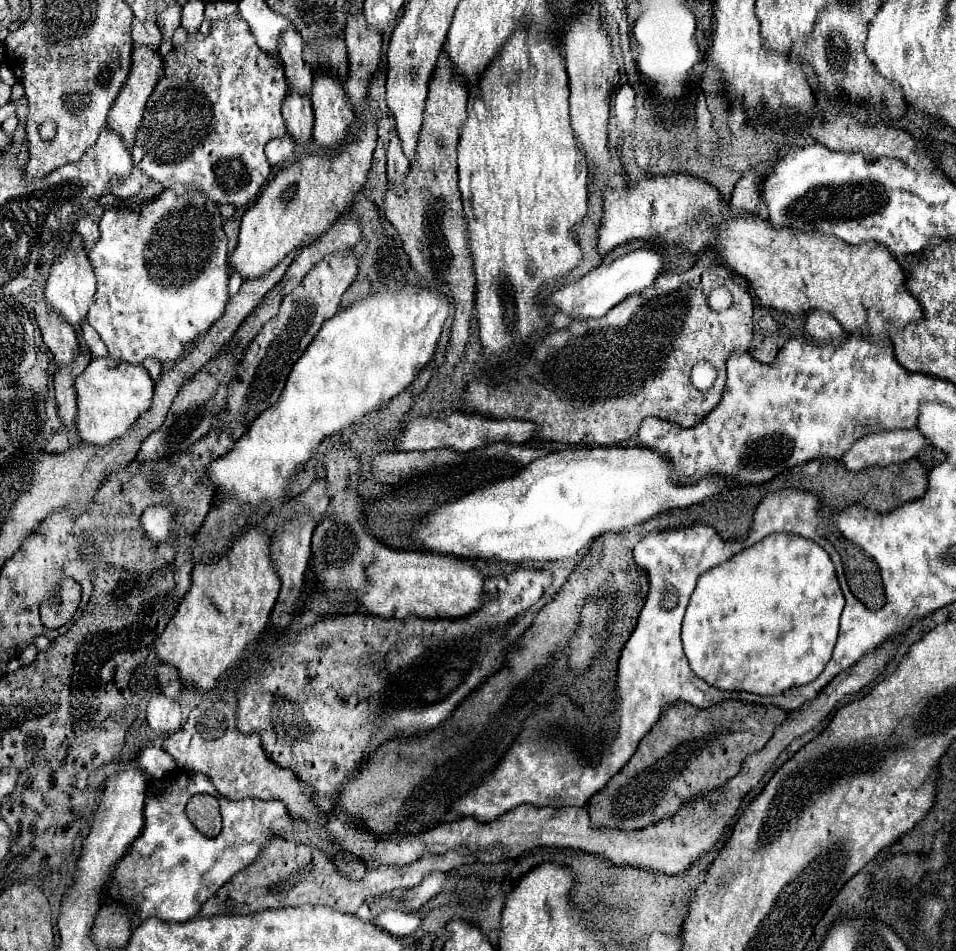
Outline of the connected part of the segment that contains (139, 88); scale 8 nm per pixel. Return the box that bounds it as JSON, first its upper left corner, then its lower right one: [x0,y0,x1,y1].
[108,46,164,150]

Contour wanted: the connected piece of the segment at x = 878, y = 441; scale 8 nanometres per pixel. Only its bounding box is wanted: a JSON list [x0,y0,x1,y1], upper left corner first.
[842,428,930,470]

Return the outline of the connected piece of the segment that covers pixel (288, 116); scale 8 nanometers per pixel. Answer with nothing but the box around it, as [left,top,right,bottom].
[282,90,314,146]

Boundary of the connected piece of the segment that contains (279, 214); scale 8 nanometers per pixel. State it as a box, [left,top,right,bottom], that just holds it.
[230,122,376,280]

